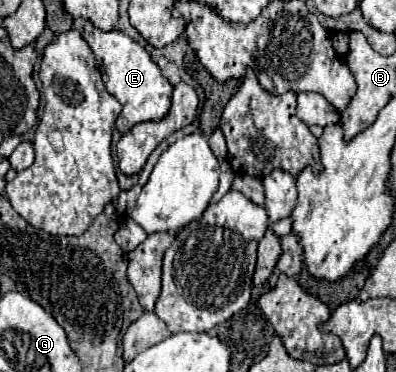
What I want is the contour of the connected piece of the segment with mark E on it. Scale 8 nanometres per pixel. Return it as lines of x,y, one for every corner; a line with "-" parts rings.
85,21
83,27
83,39
89,43
91,51
95,53
99,71
103,75
103,83
107,91
123,105
123,111
119,113
115,127
121,133
127,133
135,123
141,121
159,121
167,115
171,105
171,83
161,75
157,63
151,61
151,55
129,35
113,29
113,31
101,31
91,21

